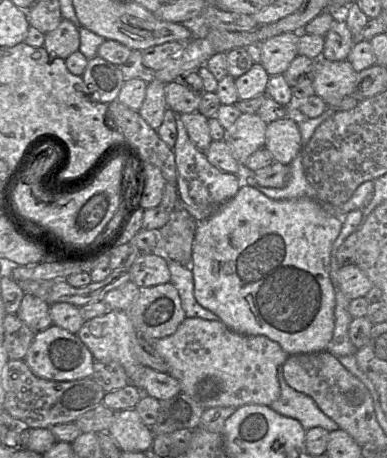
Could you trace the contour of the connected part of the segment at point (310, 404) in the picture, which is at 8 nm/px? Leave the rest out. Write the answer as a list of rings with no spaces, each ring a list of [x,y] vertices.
[[[282,367],[277,369],[280,384],[280,397],[270,408],[275,412],[299,421],[305,430],[313,427],[322,427],[327,431],[339,429],[338,425],[325,415],[311,397],[291,388],[285,381]]]

